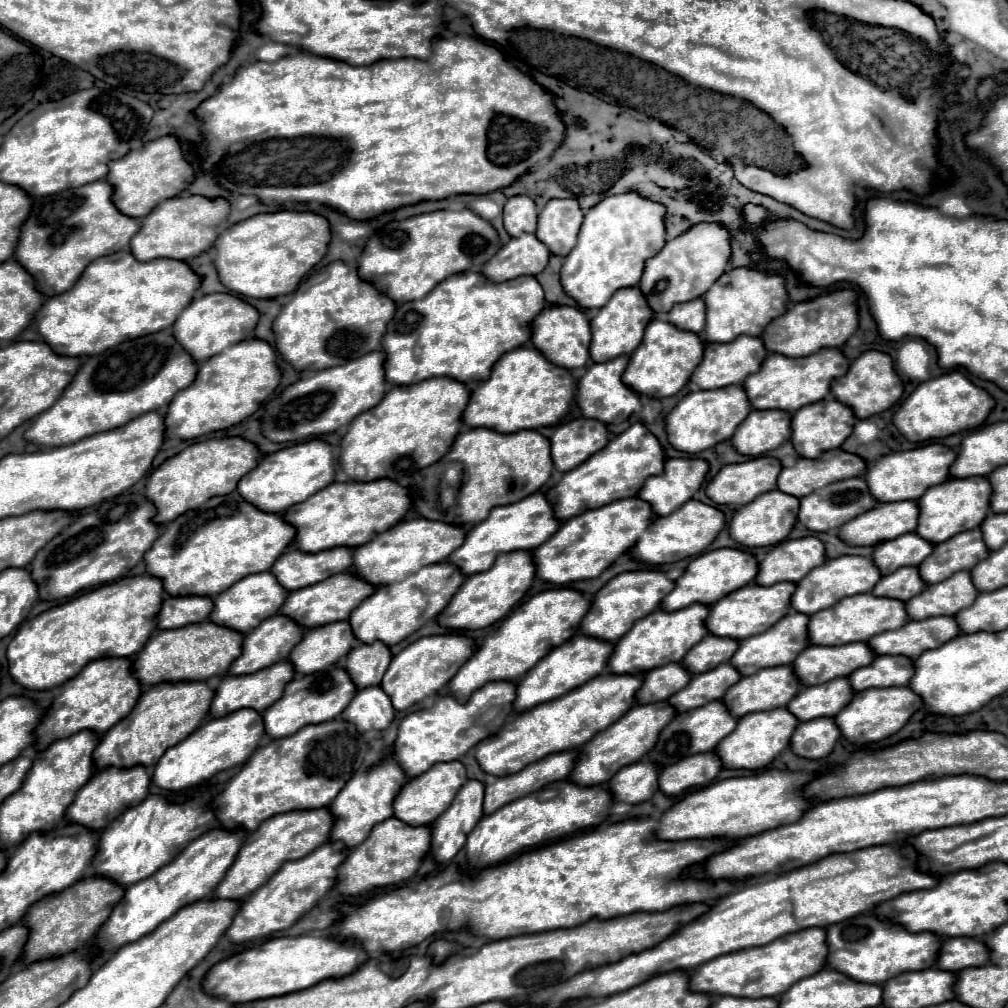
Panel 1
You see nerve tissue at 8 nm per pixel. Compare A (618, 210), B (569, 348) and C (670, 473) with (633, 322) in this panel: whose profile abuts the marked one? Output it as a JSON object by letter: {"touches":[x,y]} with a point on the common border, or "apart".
{"A":{"touches":[614,293]},"B":{"touches":[590,339]},"C":"apart"}

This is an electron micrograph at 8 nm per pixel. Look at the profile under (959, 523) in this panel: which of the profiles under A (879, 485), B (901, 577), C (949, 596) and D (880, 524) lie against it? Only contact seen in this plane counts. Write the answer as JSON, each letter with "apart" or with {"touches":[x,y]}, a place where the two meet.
{"A":{"touches":[930,487]},"B":"apart","C":"apart","D":{"touches":[916,515]}}

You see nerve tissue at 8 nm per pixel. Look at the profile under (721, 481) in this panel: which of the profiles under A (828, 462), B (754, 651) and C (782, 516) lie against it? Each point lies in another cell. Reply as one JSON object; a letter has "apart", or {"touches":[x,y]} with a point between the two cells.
{"A":{"touches":[777,477]},"B":"apart","C":{"touches":[755,497]}}

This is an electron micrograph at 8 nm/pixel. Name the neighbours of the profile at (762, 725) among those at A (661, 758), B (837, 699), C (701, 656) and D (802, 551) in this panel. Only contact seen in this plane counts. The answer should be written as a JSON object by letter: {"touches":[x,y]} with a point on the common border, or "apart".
{"A":{"touches":[725,735]},"B":{"touches":[792,715]},"C":"apart","D":"apart"}

